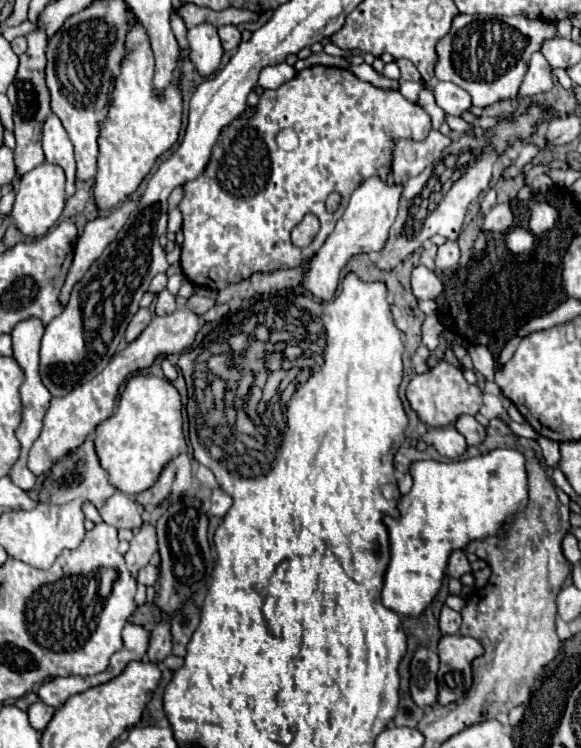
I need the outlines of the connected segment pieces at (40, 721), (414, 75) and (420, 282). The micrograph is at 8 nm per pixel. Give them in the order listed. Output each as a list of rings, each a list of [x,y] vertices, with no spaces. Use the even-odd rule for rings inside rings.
[[[35,702],[31,708],[29,708],[29,722],[31,726],[37,730],[37,732],[43,732],[47,728],[47,724],[51,722],[53,714],[55,714],[55,708],[43,704],[43,702]]]
[[[397,60],[397,66],[401,68],[401,80],[415,80],[415,82],[421,80],[419,70],[409,60]]]
[[[417,266],[413,270],[411,286],[413,286],[413,294],[417,296],[417,300],[435,300],[443,292],[441,280],[435,276],[435,272],[431,272],[425,266]]]

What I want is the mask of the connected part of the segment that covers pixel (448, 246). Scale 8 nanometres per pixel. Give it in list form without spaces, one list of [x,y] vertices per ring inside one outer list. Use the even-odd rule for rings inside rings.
[[[447,240],[443,246],[439,246],[437,250],[437,258],[435,258],[435,264],[437,264],[437,270],[453,270],[459,266],[460,249],[457,246],[457,242],[453,240]]]

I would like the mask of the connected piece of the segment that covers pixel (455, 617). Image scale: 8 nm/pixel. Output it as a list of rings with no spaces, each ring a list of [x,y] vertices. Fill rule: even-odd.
[[[443,606],[441,618],[439,618],[439,628],[443,634],[457,634],[461,626],[461,614],[451,610],[449,606]]]

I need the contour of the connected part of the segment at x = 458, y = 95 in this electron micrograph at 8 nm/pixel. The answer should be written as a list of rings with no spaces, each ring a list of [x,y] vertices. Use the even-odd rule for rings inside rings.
[[[435,78],[431,80],[431,86],[433,86],[433,94],[435,94],[437,104],[439,104],[447,114],[451,114],[451,116],[461,116],[463,112],[469,110],[469,106],[471,106],[471,96],[469,96],[463,88],[455,86],[455,84],[451,84],[451,82],[439,82],[439,80],[435,80]]]

